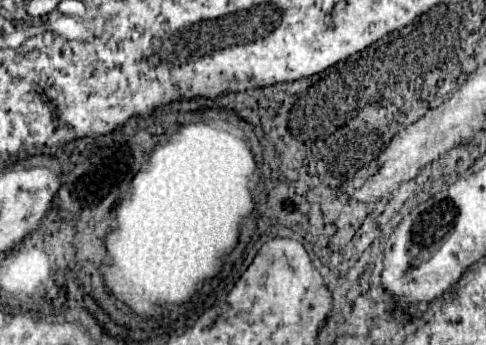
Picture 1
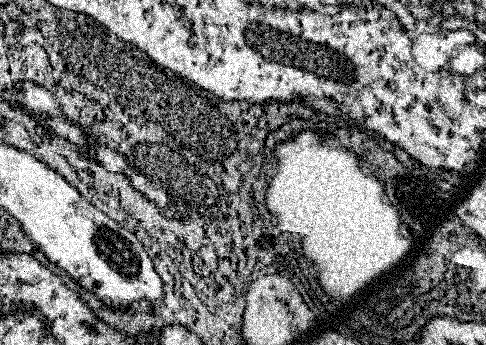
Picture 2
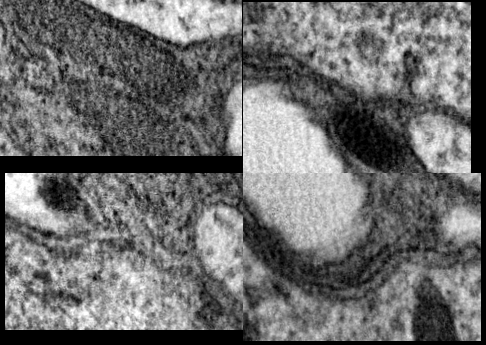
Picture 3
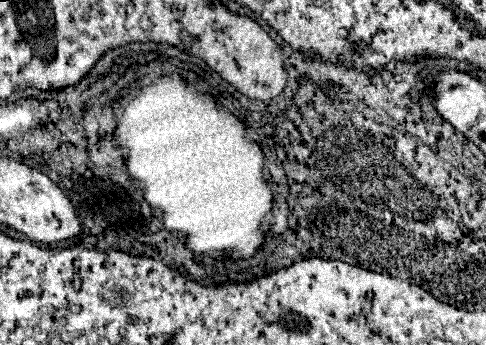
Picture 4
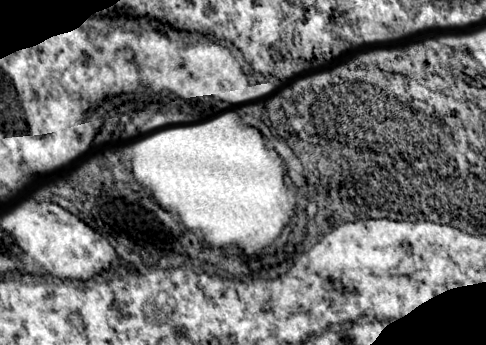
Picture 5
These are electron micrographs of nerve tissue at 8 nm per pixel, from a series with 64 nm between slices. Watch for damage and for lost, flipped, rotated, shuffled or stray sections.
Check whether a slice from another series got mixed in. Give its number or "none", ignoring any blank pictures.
none

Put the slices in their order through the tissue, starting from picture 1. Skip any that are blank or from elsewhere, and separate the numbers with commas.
1, 2, 3, 4, 5

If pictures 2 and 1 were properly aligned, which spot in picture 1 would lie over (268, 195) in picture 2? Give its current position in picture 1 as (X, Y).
(258, 171)

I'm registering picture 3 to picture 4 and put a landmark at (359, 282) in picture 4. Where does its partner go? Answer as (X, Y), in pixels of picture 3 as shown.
(140, 14)

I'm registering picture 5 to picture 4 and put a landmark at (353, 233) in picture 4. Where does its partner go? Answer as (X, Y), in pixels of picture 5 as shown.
(370, 187)

